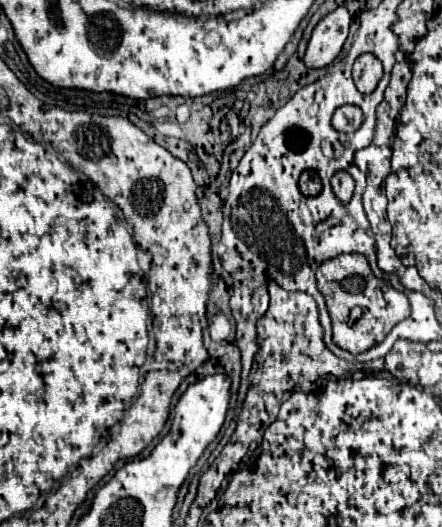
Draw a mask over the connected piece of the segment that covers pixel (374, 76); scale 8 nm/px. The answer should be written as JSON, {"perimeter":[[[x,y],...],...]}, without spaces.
{"perimeter":[[[361,54],[353,64],[353,82],[359,92],[371,94],[383,76],[383,66],[373,54]]]}

